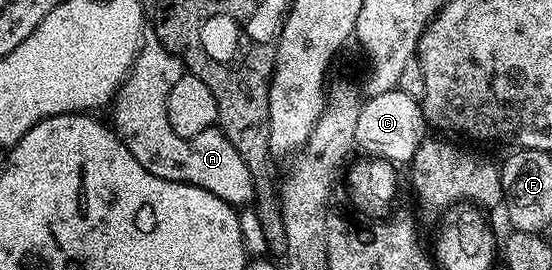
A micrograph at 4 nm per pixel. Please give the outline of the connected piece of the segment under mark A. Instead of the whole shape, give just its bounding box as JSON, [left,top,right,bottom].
[112,37,254,209]

